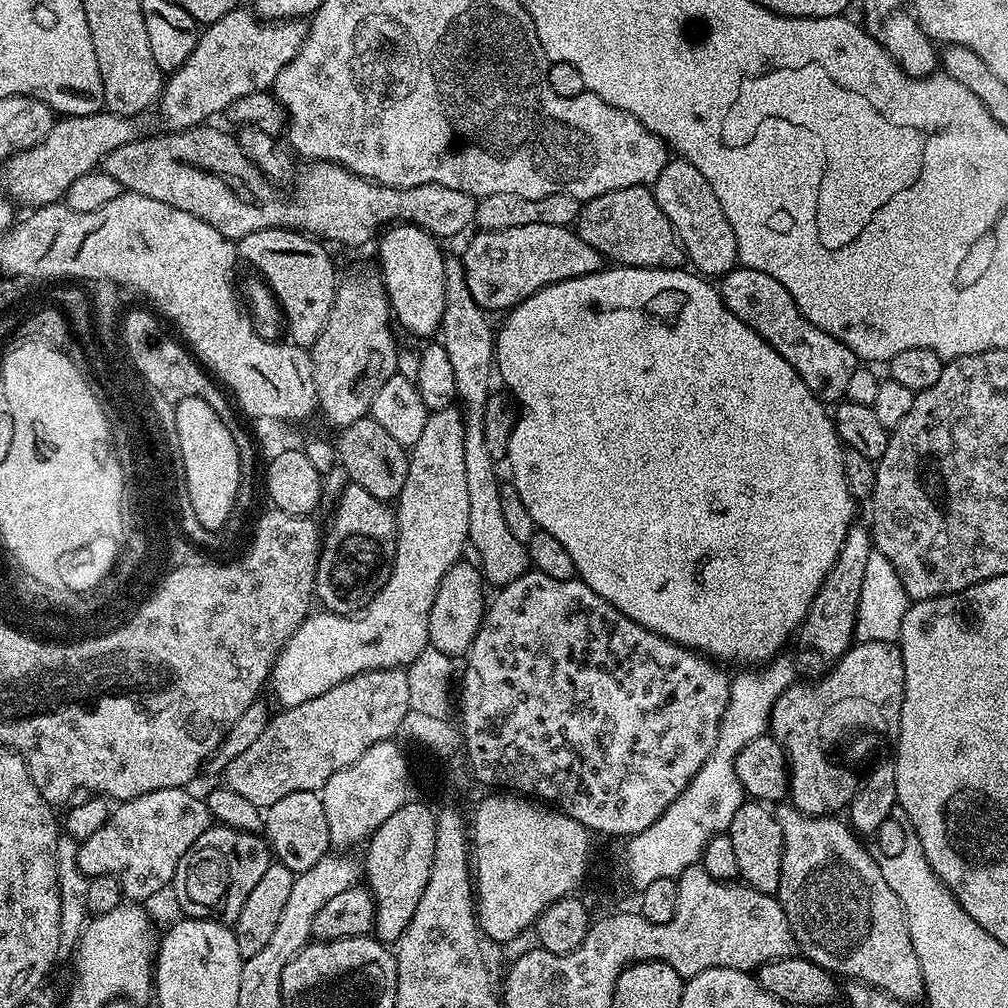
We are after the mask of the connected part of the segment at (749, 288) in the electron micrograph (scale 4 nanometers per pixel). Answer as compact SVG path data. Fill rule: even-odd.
M737 266L719 277L718 291L724 304L750 330L754 330L804 379L806 386L822 402L840 402L845 399L846 386L858 367L858 358L842 342L818 330L800 313L794 298L770 274L762 270Z

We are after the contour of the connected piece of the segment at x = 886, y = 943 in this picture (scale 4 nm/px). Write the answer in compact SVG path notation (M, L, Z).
M791 806L775 809L774 815L778 826L782 826L784 843L778 899L790 922L797 949L806 959L822 966L837 978L848 976L844 978L872 984L878 990L906 1001L910 1006L915 1005L915 1000L920 1000L924 995L922 966L910 942L904 907L898 894L890 890L886 878L882 878L880 860L871 851L868 853L860 845L861 837L835 815L803 816L797 808Z

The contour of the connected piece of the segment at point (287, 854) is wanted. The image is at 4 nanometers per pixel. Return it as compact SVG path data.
M295 792L286 794L286 798L278 798L274 806L263 809L263 835L271 855L279 863L284 864L293 874L310 870L322 859L329 855L330 845L326 830L326 814L322 810L319 795L314 792Z

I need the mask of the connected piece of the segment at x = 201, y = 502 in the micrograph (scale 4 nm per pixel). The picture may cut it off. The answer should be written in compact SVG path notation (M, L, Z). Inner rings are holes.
M201 399L175 401L178 447L185 470L187 505L192 508L206 531L219 533L232 508L236 506L239 490L240 464L238 446L234 446L232 429L214 414L214 409Z

